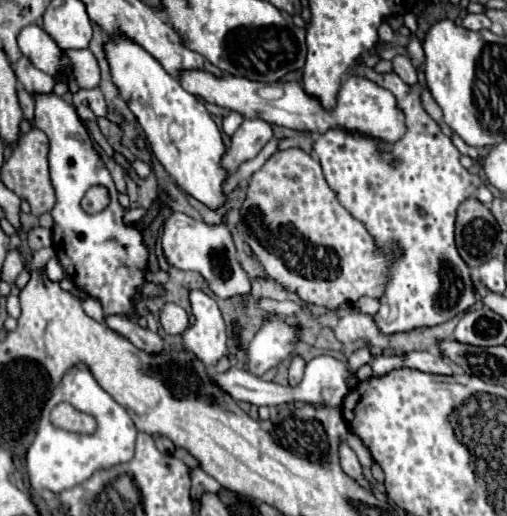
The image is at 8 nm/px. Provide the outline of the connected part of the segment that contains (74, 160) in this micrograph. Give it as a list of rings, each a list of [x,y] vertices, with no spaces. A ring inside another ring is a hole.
[[[40,94],[34,100],[34,126],[42,130],[50,142],[48,166],[56,194],[56,204],[50,214],[54,218],[52,238],[56,256],[74,286],[86,292],[90,298],[100,300],[104,316],[132,316],[132,298],[140,296],[142,300],[150,300],[164,296],[164,284],[150,282],[146,278],[150,250],[144,244],[144,232],[134,224],[124,222],[126,208],[122,208],[122,204],[118,202],[114,180],[100,154],[94,150],[90,134],[76,114],[74,106],[70,106],[56,94]],[[96,184],[102,184],[110,190],[110,204],[98,214],[86,214],[80,206],[80,200],[86,190]]]

